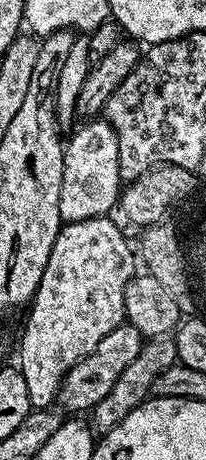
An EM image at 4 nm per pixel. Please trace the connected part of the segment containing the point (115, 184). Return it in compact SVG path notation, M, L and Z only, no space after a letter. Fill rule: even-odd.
M101 117L82 122L80 126L72 132L74 135L70 139L68 136L64 144L63 189L59 189L59 213L65 223L108 216L109 210L118 206L123 190L119 169L119 141L115 129Z

